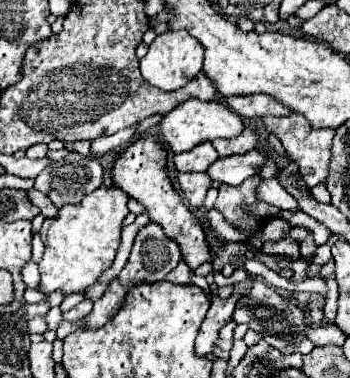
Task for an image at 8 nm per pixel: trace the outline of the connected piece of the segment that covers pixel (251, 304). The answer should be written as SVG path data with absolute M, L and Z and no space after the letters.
M254 277L254 287L248 297L242 297L234 311L236 323L246 323L250 329L254 329L268 345L276 347L282 353L300 353L308 355L308 351L314 349L314 343L306 337L306 315L302 309L298 309L290 299L282 297L276 289L266 285L260 277Z

